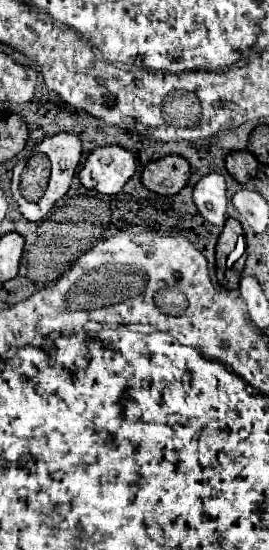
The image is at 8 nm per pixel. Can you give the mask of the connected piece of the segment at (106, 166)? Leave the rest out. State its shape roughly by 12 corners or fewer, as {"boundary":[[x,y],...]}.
{"boundary":[[98,146],[80,182],[100,194],[118,194],[136,172],[136,156]]}

